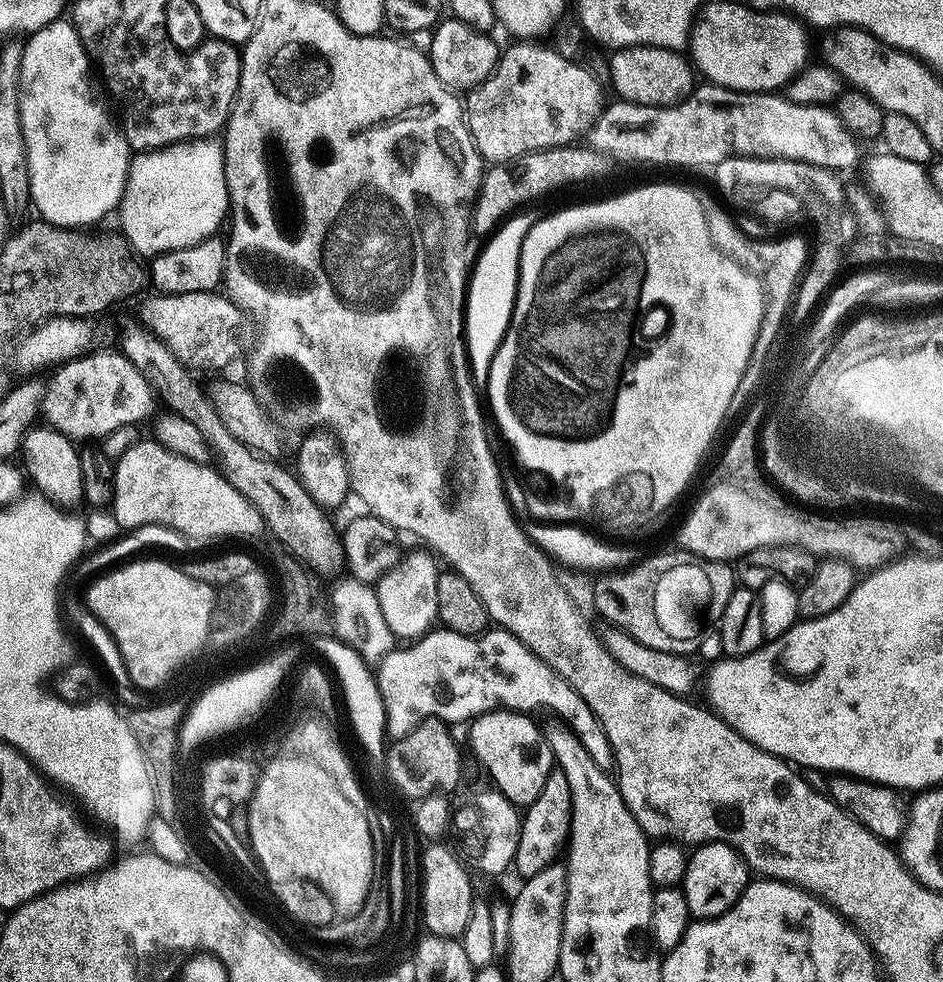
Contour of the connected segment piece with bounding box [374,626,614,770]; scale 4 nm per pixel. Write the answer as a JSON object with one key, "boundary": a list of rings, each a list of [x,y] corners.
{"boundary":[[[443,626],[433,627],[432,631],[419,640],[413,640],[407,646],[396,646],[392,652],[382,657],[374,673],[385,707],[385,730],[392,740],[410,734],[410,730],[414,730],[414,726],[423,720],[442,720],[456,726],[459,720],[471,722],[484,712],[497,710],[525,714],[553,712],[558,719],[565,720],[560,722],[567,725],[572,735],[580,739],[590,758],[594,758],[600,768],[608,770],[613,767],[612,747],[590,706],[586,706],[580,695],[558,673],[550,670],[542,658],[538,658],[523,642],[514,638],[514,634],[505,632],[499,626],[485,630],[478,636],[463,636]]]}

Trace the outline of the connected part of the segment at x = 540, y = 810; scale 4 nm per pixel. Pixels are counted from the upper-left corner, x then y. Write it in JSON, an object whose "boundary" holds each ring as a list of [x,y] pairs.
{"boundary":[[[553,767],[546,783],[542,785],[542,794],[538,794],[538,798],[534,798],[534,802],[523,809],[514,872],[520,878],[527,878],[546,870],[546,866],[557,863],[559,856],[556,855],[559,852],[561,855],[571,829],[570,785],[566,782],[566,774],[562,774],[560,768]]]}

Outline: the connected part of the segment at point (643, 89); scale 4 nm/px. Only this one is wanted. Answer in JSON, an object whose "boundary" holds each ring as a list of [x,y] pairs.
{"boundary":[[[634,46],[633,48],[618,48],[611,53],[612,61],[608,64],[608,72],[612,75],[612,88],[619,99],[628,100],[631,104],[654,106],[655,108],[669,108],[672,104],[679,104],[689,96],[694,87],[694,68],[687,55],[675,52],[669,48],[655,48],[654,46]]]}

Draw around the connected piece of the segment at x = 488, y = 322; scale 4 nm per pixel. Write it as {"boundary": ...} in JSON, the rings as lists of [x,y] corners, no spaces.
{"boundary":[[[528,208],[510,216],[503,221],[498,229],[485,241],[486,246],[483,248],[477,262],[473,263],[468,285],[466,288],[465,299],[465,319],[464,319],[464,337],[465,337],[465,355],[469,360],[468,368],[473,383],[477,389],[487,387],[490,366],[493,364],[494,354],[497,353],[498,346],[505,336],[505,330],[509,326],[509,320],[512,317],[513,303],[516,300],[517,278],[520,273],[521,244],[525,241],[526,234],[529,233],[531,226],[537,223],[541,217],[541,211]]]}

